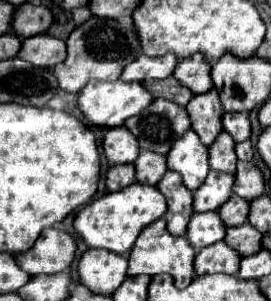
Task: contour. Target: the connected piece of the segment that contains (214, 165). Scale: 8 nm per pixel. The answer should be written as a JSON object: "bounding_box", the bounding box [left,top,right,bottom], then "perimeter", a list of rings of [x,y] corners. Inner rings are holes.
{"bounding_box":[209,131,237,173],"perimeter":[[[223,131],[217,141],[209,147],[211,155],[211,169],[221,173],[235,173],[237,171],[237,155],[235,155],[235,141],[227,131]]]}

